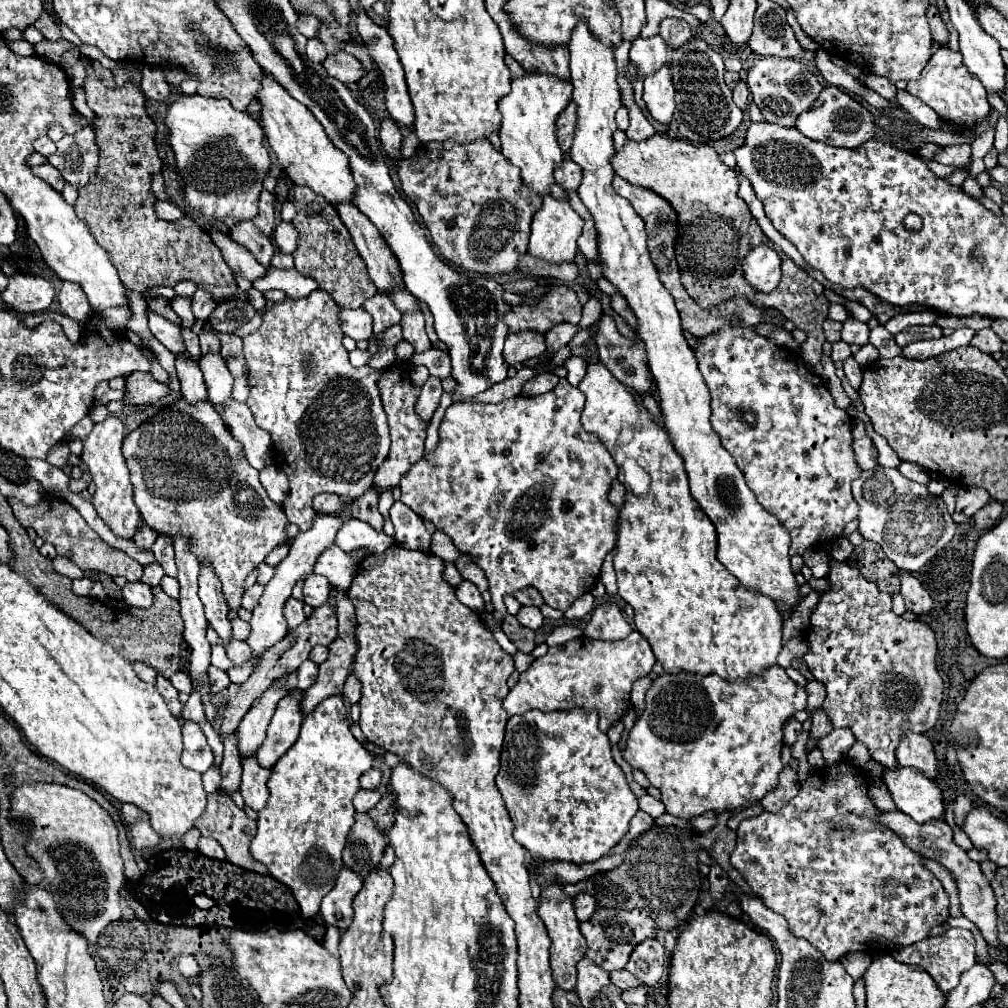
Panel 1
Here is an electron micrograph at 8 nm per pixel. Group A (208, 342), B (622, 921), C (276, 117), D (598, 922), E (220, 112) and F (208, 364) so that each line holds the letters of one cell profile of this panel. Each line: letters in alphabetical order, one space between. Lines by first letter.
A
B D
C
E
F

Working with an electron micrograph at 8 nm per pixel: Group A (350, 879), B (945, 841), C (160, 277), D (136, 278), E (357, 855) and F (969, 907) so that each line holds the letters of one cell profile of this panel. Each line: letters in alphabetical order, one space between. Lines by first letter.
A
B F
C D
E

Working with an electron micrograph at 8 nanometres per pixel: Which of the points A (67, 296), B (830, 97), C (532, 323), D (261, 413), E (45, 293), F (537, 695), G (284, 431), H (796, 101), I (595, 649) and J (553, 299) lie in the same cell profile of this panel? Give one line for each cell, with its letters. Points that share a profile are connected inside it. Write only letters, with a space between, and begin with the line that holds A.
A
B
C J
D G
E
F I
H

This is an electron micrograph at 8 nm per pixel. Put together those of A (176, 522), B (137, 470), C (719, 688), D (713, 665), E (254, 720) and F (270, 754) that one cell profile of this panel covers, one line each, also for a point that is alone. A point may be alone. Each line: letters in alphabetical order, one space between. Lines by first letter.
A B
C
D
E
F

